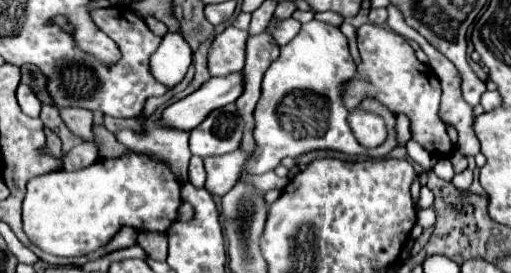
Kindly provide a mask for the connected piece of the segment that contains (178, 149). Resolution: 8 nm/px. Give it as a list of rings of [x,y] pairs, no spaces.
[[[145,122],[145,134],[133,134],[131,130],[117,132],[117,140],[131,148],[135,154],[157,156],[163,160],[179,182],[187,180],[187,164],[191,158],[189,152],[189,132],[171,130],[159,126],[159,122]]]

